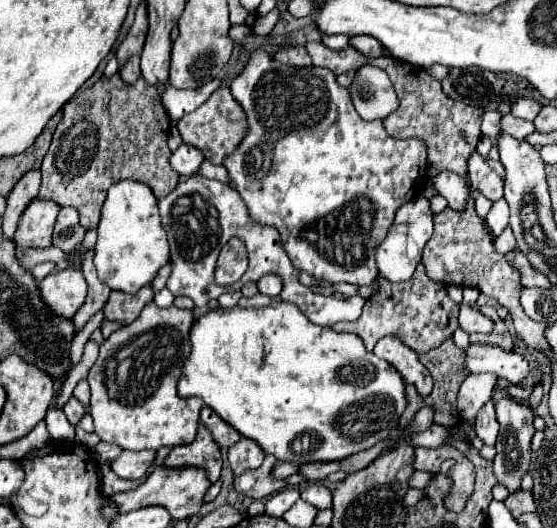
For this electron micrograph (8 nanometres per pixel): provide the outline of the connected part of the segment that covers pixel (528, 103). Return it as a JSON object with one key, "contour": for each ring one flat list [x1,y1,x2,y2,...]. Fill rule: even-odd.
{"contour":[[519,99,521,103,515,103,513,107,511,107,511,113,515,115,515,117,521,117,521,119,525,119,525,121,533,121,535,117,537,117,537,113,541,111,541,103,537,103,535,99]]}

